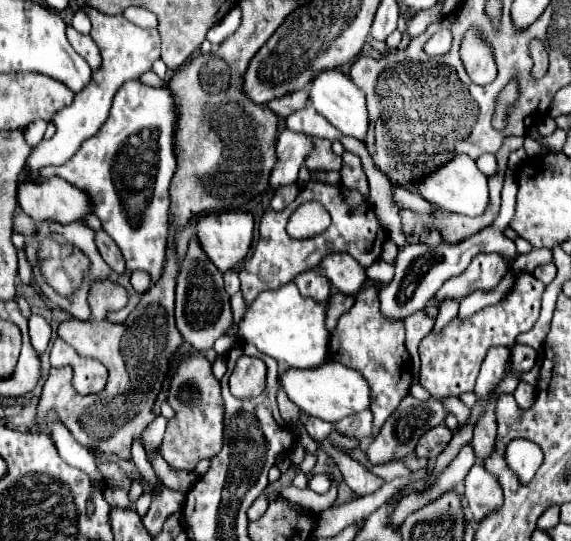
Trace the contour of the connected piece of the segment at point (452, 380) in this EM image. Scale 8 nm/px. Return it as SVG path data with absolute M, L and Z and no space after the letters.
M519 273L513 287L509 289L509 295L505 295L497 305L489 305L467 319L453 317L443 331L431 331L419 345L419 383L435 399L443 399L447 395L459 397L465 391L473 391L487 349L493 345L513 345L519 333L525 333L535 325L539 319L543 291L545 285L539 279L535 279L531 273Z

